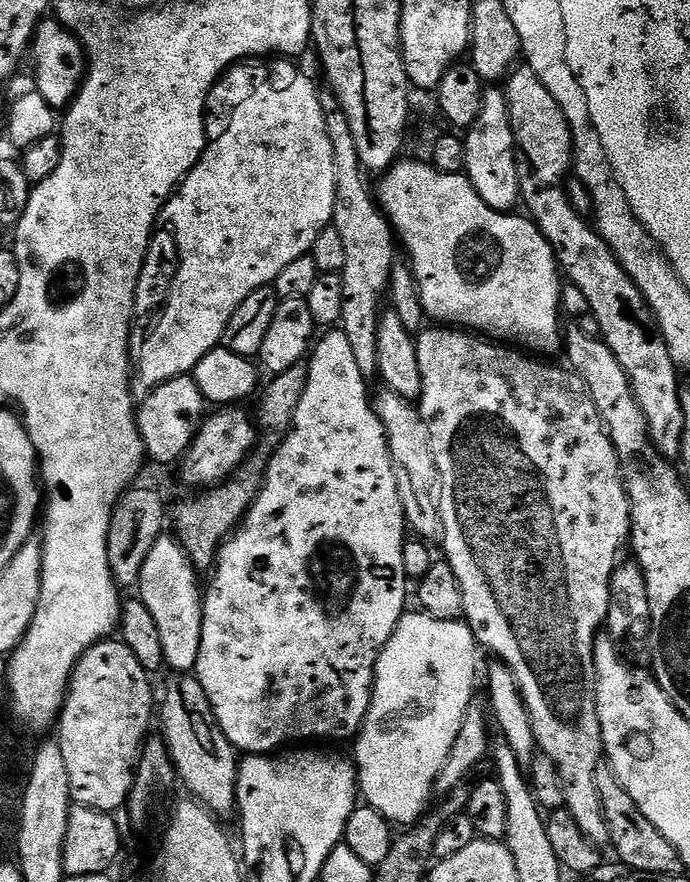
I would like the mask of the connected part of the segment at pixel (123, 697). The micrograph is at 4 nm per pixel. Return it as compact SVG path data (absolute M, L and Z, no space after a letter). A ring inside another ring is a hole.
M116 638L101 640L76 663L72 671L72 681L68 683L68 694L64 707L60 709L58 743L62 758L66 762L66 778L70 778L70 794L73 804L81 804L99 812L119 813L127 805L132 792L132 777L140 750L149 735L148 727L154 724L154 700L152 704L152 684L150 673L130 654L123 642Z

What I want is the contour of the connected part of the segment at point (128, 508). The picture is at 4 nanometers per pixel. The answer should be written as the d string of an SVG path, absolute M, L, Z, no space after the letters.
M129 487L120 497L112 512L108 531L110 570L117 585L124 590L127 590L131 584L132 587L139 585L146 554L150 554L150 546L154 546L154 542L158 542L158 538L165 531L163 498L148 488L136 487Z

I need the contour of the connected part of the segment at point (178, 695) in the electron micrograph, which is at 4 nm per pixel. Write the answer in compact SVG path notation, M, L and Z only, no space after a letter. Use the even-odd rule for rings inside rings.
M176 674L164 688L164 701L158 704L158 724L164 727L162 738L168 745L172 760L176 764L176 775L179 783L189 788L191 795L203 804L209 812L224 818L228 811L233 811L236 803L236 774L238 771L238 753L222 734L222 726L218 726L216 715L212 713L210 702L206 698L206 690L197 682L195 675Z

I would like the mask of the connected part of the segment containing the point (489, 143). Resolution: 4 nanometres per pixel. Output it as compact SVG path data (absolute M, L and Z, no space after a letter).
M485 87L482 110L474 126L467 129L463 141L466 146L464 172L474 186L478 198L482 198L482 202L486 202L486 206L496 212L511 213L515 209L512 207L521 203L521 198L514 130L508 113L508 98L503 87Z

